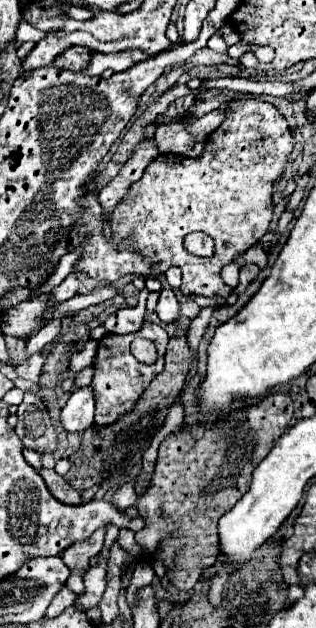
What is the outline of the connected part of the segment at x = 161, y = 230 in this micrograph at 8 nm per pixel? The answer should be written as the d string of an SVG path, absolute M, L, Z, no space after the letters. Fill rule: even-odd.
M259 99L232 100L225 102L225 120L221 126L207 138L203 154L199 158L171 156L159 154L147 168L141 180L131 184L127 196L117 204L111 220L113 236L109 242L101 236L103 210L97 202L97 192L91 188L87 198L81 200L83 216L75 222L75 230L71 232L71 246L77 246L81 236L91 234L85 252L77 260L75 268L85 272L89 278L97 282L115 282L125 274L165 274L169 266L179 266L183 272L181 292L183 294L203 294L203 296L221 296L227 298L231 288L223 284L219 272L225 264L233 262L235 256L245 252L249 246L259 242L259 238L267 232L267 226L273 216L273 184L285 172L289 164L289 154L295 146L295 132L289 128L285 118L277 112L275 106ZM189 232L205 232L215 242L215 254L211 258L199 258L185 250L183 238Z

